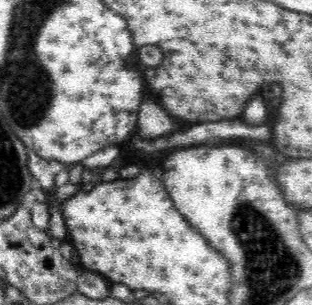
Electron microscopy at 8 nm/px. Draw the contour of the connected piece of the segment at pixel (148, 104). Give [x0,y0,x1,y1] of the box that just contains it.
[136,95,174,141]

